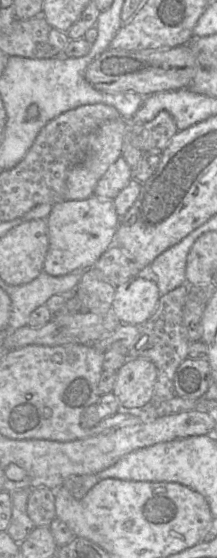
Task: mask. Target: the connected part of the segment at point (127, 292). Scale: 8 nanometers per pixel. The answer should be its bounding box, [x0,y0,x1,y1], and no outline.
[112,273,160,324]

